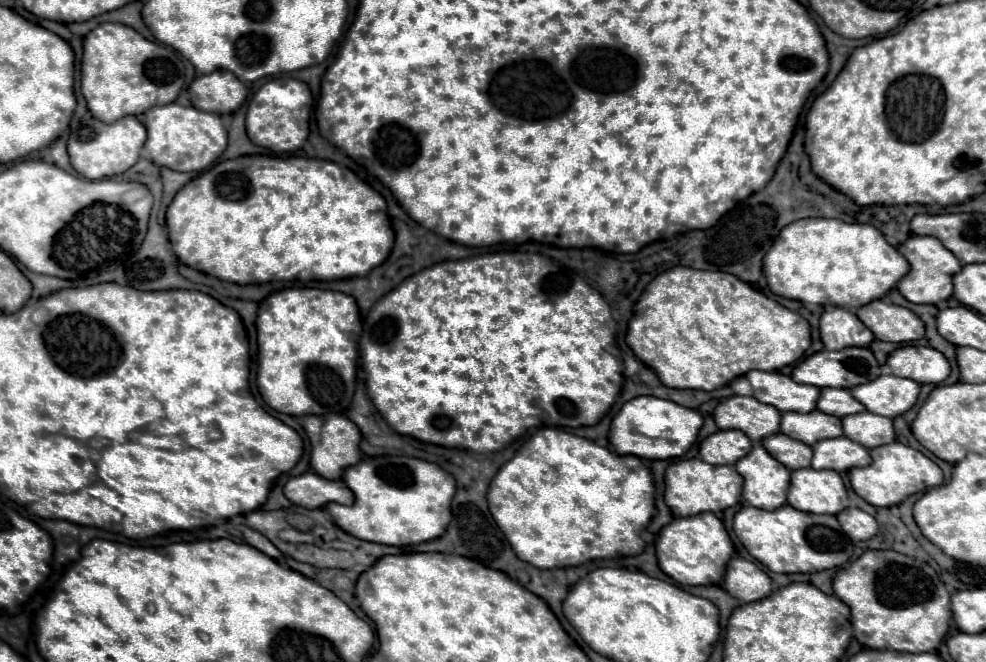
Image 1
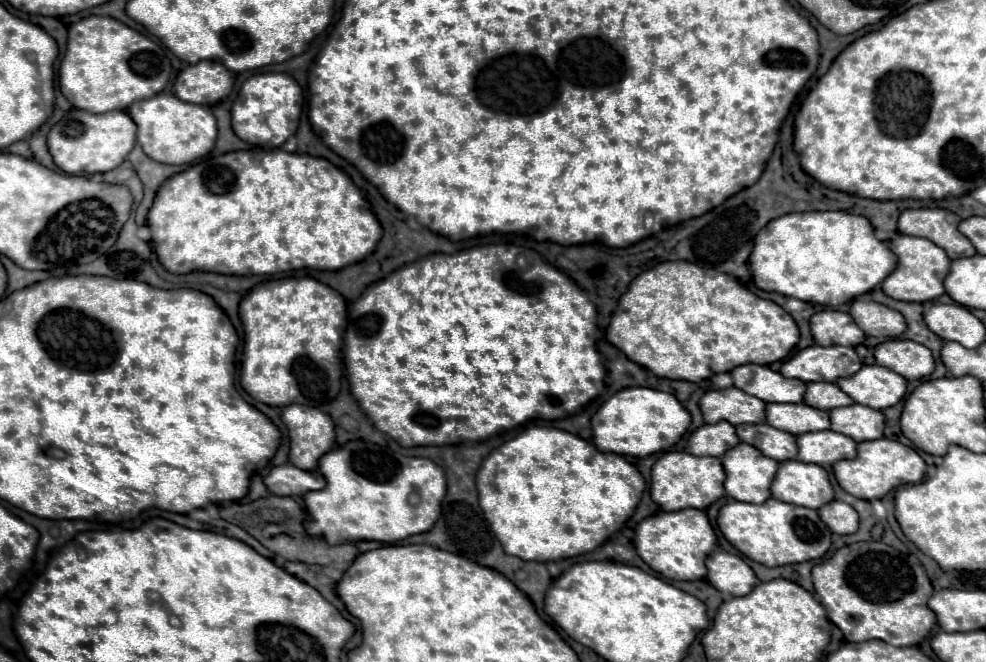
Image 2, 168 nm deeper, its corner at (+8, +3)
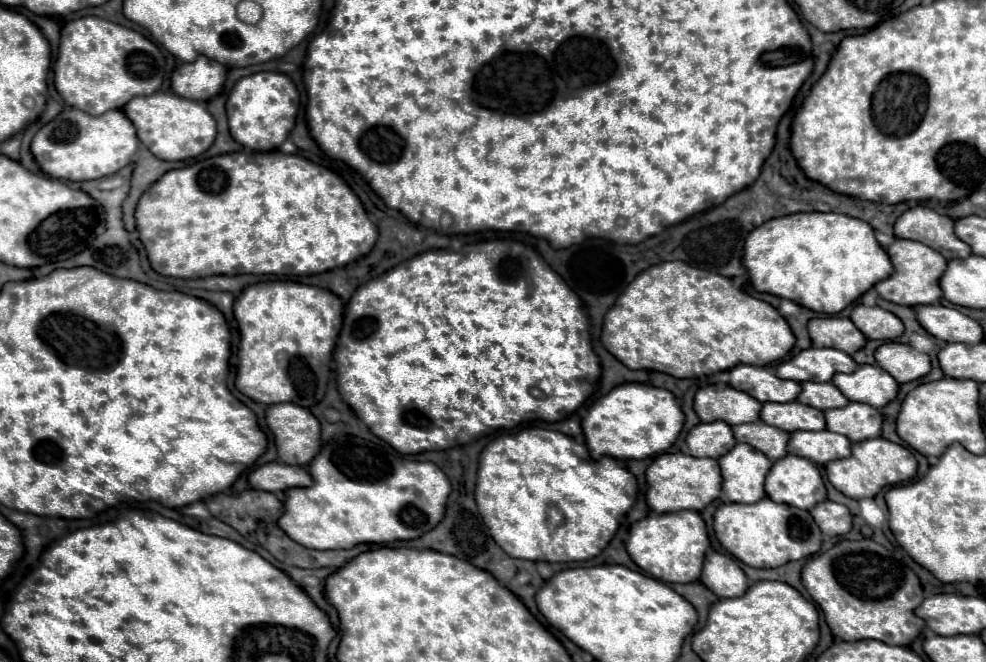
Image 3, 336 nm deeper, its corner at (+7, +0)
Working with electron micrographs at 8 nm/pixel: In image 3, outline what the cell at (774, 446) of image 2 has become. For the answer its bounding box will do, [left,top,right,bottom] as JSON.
[733,421,789,461]

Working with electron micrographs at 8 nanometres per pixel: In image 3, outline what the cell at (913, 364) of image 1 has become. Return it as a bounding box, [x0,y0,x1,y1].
[875,341,931,383]

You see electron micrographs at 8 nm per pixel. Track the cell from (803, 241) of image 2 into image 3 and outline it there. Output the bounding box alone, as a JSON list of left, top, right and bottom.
[743,213,893,315]

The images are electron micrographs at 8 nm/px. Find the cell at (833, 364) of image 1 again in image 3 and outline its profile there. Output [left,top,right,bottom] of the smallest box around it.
[777,347,857,381]

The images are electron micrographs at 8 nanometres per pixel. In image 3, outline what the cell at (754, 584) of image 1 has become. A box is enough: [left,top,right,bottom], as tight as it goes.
[701,549,749,597]

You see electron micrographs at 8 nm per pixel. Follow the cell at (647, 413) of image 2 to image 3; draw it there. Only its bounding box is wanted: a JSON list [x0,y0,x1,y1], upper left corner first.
[581,383,685,459]

